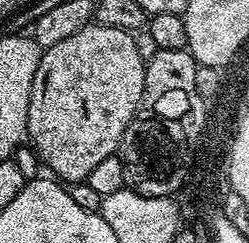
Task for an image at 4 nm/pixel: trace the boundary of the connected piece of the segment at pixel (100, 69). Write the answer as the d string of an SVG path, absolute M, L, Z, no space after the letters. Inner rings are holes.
M97 22L43 48L30 89L26 135L29 140L32 138L31 146L41 164L47 170L49 167L57 180L68 185L83 183L94 165L121 150L124 130L137 114L144 98L145 66L146 60L139 55L135 38L129 32Z

